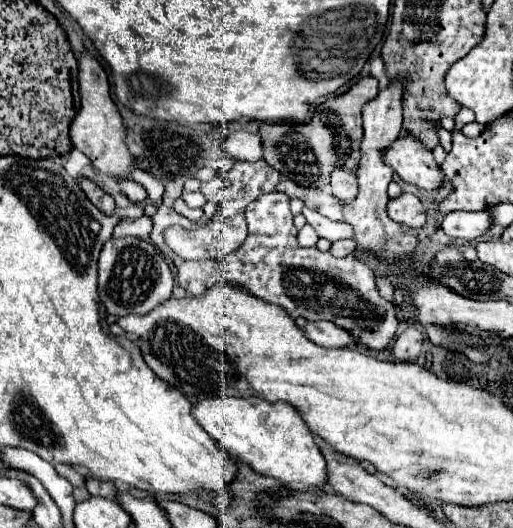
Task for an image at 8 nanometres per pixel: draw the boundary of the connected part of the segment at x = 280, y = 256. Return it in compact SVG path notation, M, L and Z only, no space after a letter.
M266 194L250 202L244 214L248 222L248 238L244 240L242 248L234 250L222 260L186 262L174 252L170 252L162 240L164 228L172 224L184 226L191 223L164 204L158 206L152 218L154 228L150 232L150 242L174 262L174 266L178 268L178 284L184 286L190 296L204 294L210 286L216 286L218 282L234 280L244 286L250 294L286 308L290 316L328 320L346 330L354 330L354 334L362 338L360 344L368 348L388 348L392 336L396 334L398 318L394 312L394 304L380 296L378 286L374 282L376 276L366 264L362 264L356 256L334 258L330 252L320 252L316 246L300 248L296 242L298 230L292 224L290 198L286 198L286 194Z

